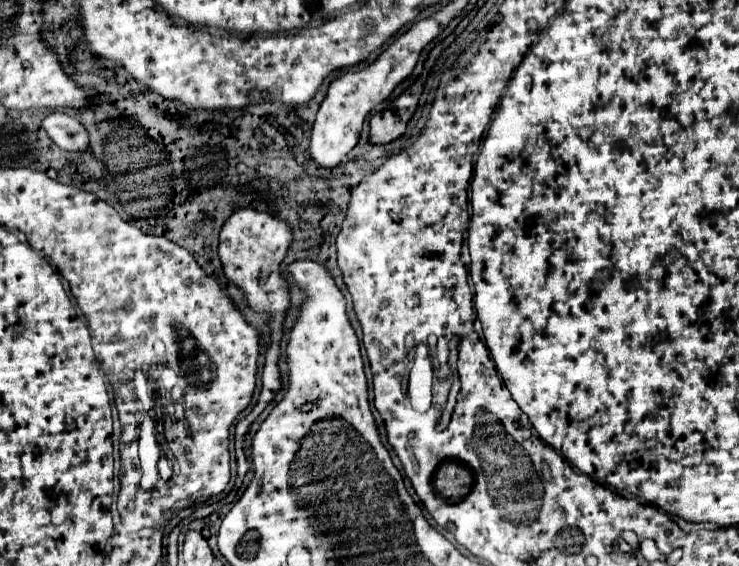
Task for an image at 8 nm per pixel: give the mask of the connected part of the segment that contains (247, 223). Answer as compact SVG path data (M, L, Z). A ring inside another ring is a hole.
M239 209L235 211L223 225L221 235L219 235L219 259L223 263L223 273L225 277L235 283L243 295L245 301L249 305L249 309L253 309L255 313L265 313L269 317L269 327L271 327L271 347L267 349L265 355L265 365L263 365L263 375L261 375L261 393L259 393L259 401L253 407L253 411L249 415L245 415L237 427L235 427L235 455L237 461L237 476L235 479L235 490L217 503L205 505L195 510L195 519L201 519L209 516L217 507L222 507L227 503L235 500L237 490L242 484L245 473L249 471L249 462L246 451L243 447L243 435L247 433L249 425L259 417L259 413L265 409L265 405L275 397L275 393L281 389L281 379L279 379L279 367L277 367L277 359L279 359L279 341L281 341L281 325L283 325L283 313L289 307L289 293L287 293L287 283L285 279L281 279L279 273L279 263L283 261L287 249L291 243L291 229L285 221L273 219L269 213L261 213L261 211L253 211L253 209Z

